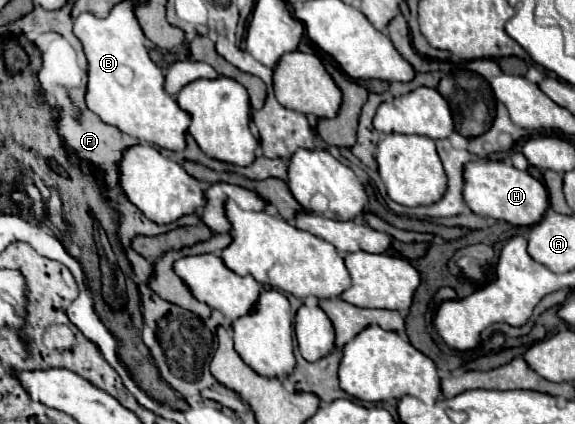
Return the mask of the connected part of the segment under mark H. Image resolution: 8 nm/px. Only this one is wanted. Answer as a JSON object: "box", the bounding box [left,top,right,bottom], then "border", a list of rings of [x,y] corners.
{"box":[463,159,549,225],"border":[[[475,159],[463,165],[463,201],[473,213],[491,219],[505,219],[511,225],[533,225],[541,221],[549,205],[543,183],[539,183],[527,171],[519,171],[513,165],[489,159]]]}

